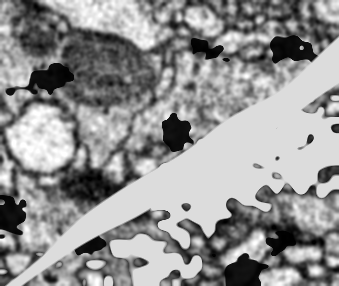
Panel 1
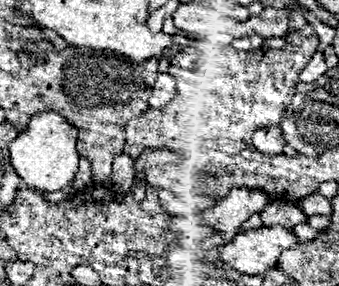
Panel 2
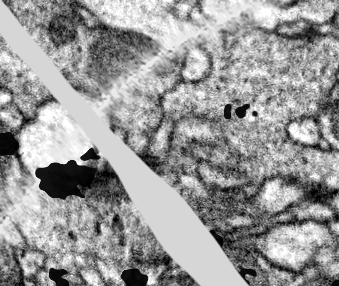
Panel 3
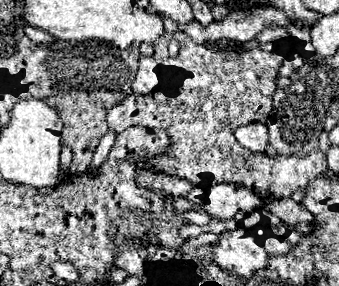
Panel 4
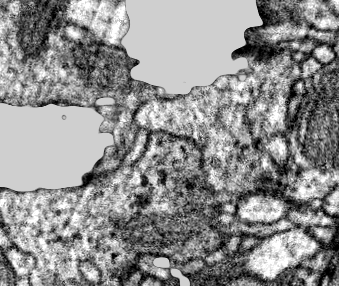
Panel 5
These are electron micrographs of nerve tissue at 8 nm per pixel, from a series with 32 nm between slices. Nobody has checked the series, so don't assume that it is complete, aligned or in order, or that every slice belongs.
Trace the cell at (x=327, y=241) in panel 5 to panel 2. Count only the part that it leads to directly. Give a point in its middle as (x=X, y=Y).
(x=305, y=232)

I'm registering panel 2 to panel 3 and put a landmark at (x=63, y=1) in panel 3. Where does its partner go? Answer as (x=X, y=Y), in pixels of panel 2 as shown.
(x=30, y=24)

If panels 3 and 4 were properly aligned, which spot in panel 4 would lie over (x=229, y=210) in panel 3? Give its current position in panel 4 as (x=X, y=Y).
(x=172, y=220)

